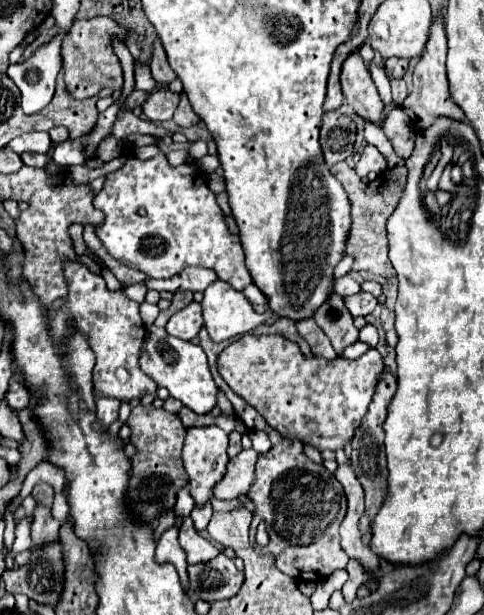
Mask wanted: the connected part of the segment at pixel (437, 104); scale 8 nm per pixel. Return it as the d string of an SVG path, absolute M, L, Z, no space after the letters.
M435 16L429 28L429 40L427 46L423 50L423 54L419 56L419 62L415 64L413 70L413 86L417 90L413 90L405 102L403 102L403 110L405 114L413 120L415 128L423 130L427 126L433 124L433 118L437 116L451 116L457 120L463 120L465 114L463 110L459 110L459 106L455 106L451 92L449 92L449 80L447 80L447 70L445 70L445 56L447 56L447 38L445 38L445 24L441 20L441 16Z

